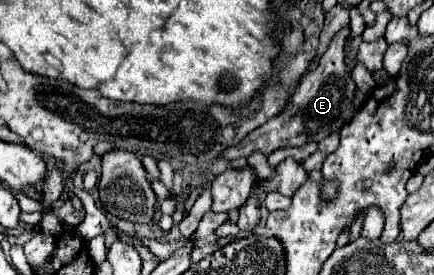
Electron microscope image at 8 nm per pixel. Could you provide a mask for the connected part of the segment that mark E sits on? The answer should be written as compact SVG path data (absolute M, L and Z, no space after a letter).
M344 28L340 34L334 36L326 54L320 58L318 68L302 78L296 92L292 94L292 104L288 104L288 108L284 108L284 112L280 116L272 116L266 124L252 130L242 140L244 148L242 146L226 148L224 156L220 156L220 158L230 162L230 160L236 160L238 156L246 158L254 150L260 150L268 156L270 152L274 152L276 148L282 148L282 146L304 146L308 142L320 142L322 138L326 138L332 132L338 132L346 122L350 122L352 116L356 114L356 108L354 108L356 82L352 80L352 76L348 74L346 64L344 64L346 36L348 36L348 28Z

